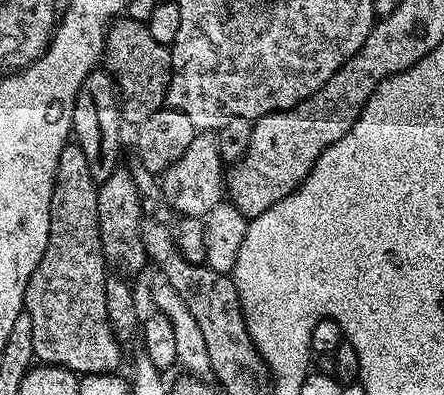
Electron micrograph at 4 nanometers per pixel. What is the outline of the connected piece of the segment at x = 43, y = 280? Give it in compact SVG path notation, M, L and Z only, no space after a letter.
M68 143L64 151L60 151L60 163L56 163L48 247L44 247L44 255L40 263L36 263L36 271L32 271L32 279L28 279L24 310L31 316L32 347L35 358L39 362L47 361L50 365L71 369L72 372L78 373L77 375L117 374L118 364L122 361L123 346L114 336L106 318L105 279L108 266L100 243L97 198L98 185L92 179L92 174L88 172L88 159L84 159L84 151L80 151L77 143Z

